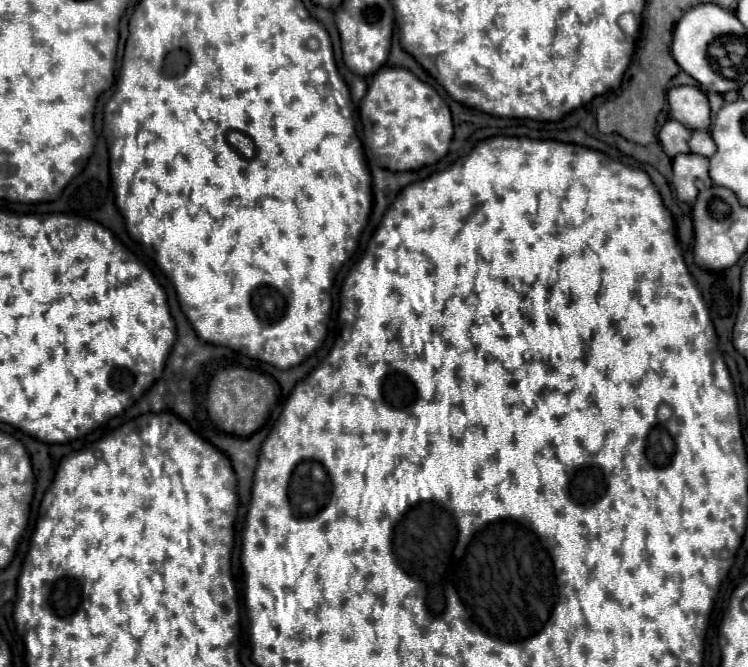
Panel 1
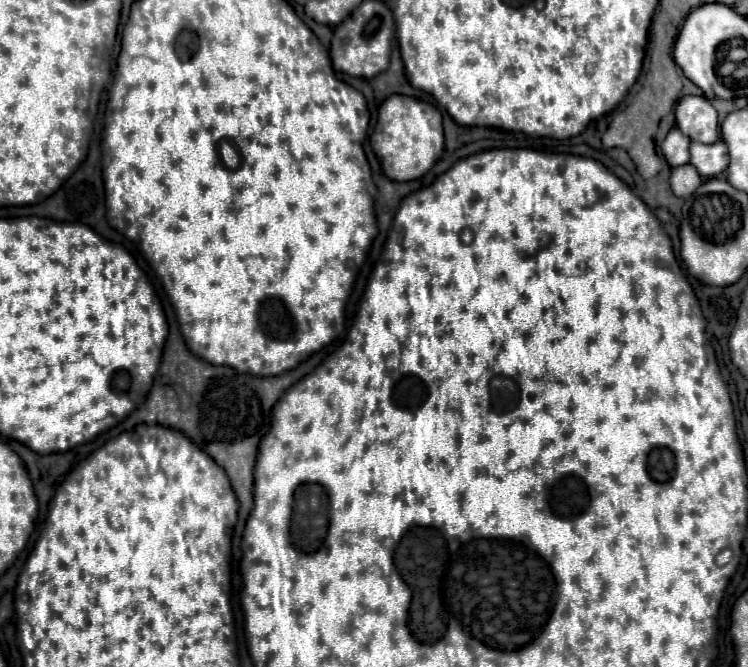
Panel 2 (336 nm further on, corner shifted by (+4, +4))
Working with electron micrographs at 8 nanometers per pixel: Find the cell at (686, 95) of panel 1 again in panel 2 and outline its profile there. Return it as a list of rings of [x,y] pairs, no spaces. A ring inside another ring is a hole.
[[[684,97],[676,105],[676,125],[692,141],[706,145],[718,141],[718,113],[706,97]]]

